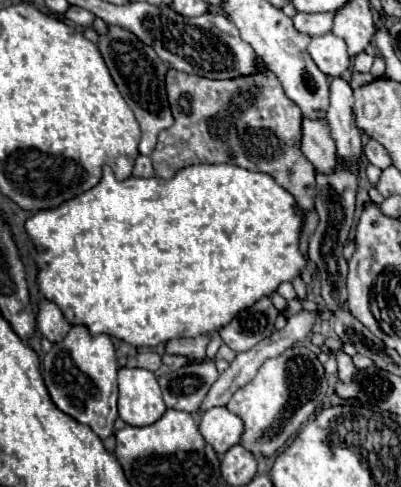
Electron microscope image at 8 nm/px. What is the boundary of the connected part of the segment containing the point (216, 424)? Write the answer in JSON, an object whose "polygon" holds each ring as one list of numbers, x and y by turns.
{"polygon":[[216,406,202,414,200,432,204,440,212,444,216,454,222,456,226,450,230,450,234,444,240,442,240,436,244,432,244,422,226,406]]}

